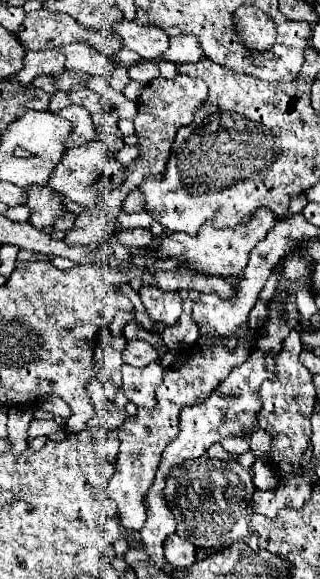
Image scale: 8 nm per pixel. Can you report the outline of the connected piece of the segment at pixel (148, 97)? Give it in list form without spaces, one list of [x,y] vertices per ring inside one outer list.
[[[177,74],[171,80],[155,78],[149,84],[143,86],[141,96],[137,98],[137,118],[135,118],[135,132],[139,134],[139,146],[141,146],[141,158],[133,164],[135,182],[133,188],[141,186],[147,178],[161,178],[161,174],[167,168],[171,144],[175,140],[175,132],[179,126],[191,124],[195,110],[205,102],[207,98],[207,84],[203,80],[193,80],[189,76]]]

